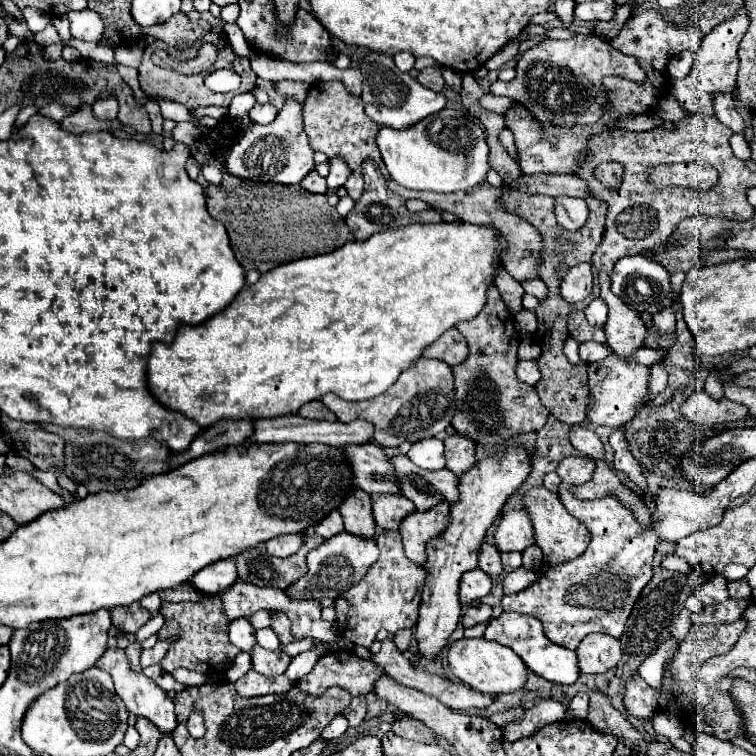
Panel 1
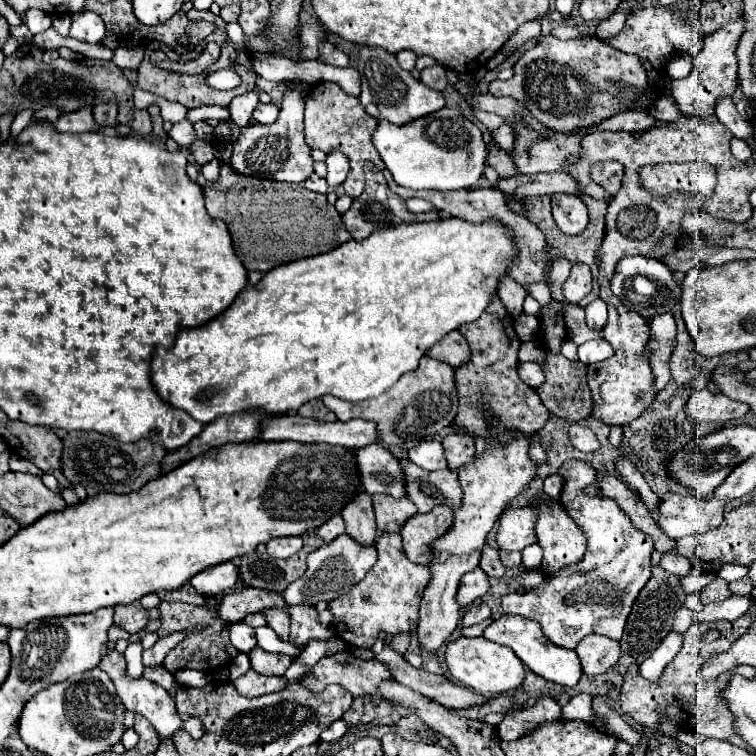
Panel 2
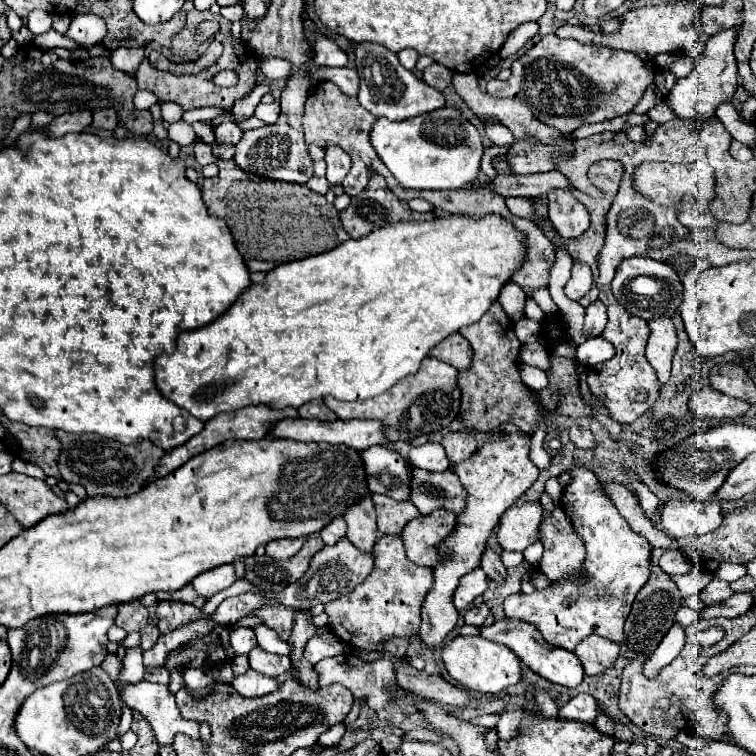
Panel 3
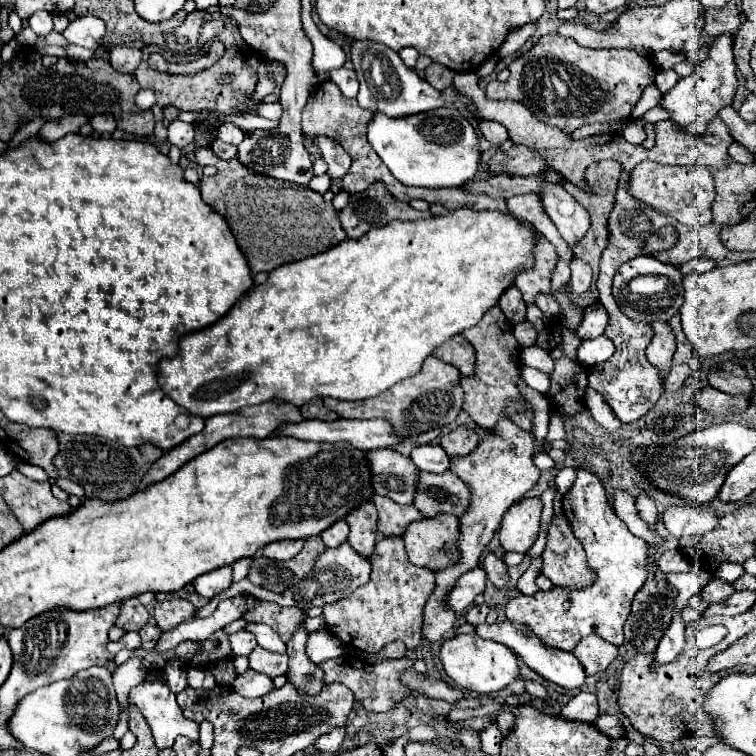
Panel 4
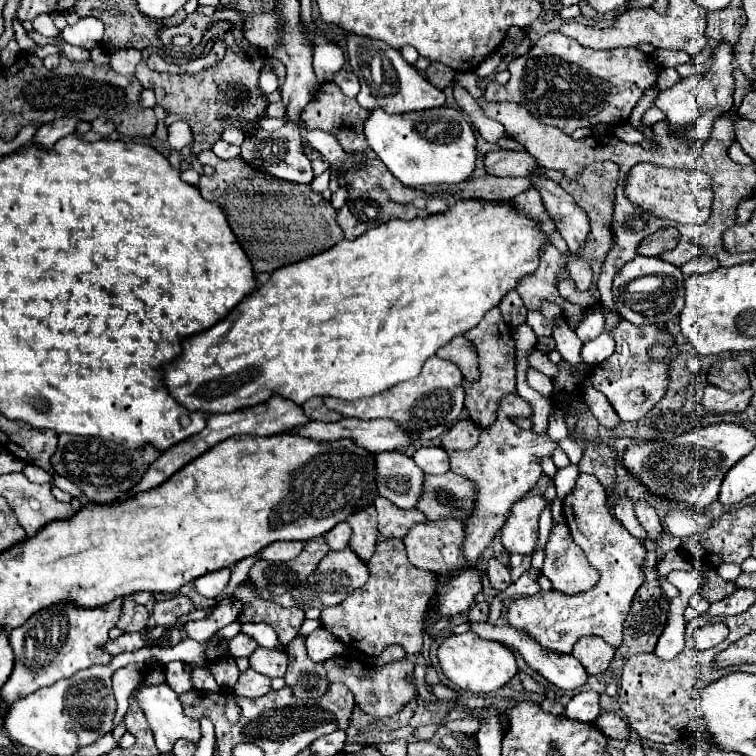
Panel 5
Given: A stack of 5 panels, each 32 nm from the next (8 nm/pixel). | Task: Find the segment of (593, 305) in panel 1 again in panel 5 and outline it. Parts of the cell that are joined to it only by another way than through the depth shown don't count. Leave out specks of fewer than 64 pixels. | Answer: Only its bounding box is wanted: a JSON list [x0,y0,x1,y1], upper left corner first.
[576,306,604,342]

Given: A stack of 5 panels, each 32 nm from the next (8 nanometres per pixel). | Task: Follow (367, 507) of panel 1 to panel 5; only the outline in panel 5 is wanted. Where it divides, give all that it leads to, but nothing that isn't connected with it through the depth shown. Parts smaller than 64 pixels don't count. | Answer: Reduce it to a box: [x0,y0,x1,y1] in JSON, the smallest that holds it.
[348,508,378,562]

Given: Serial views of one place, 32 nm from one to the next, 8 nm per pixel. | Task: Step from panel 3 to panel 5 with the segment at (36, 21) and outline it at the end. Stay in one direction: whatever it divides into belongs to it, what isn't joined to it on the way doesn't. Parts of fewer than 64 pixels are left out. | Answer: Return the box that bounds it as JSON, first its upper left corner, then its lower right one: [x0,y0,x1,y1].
[32,14,62,38]

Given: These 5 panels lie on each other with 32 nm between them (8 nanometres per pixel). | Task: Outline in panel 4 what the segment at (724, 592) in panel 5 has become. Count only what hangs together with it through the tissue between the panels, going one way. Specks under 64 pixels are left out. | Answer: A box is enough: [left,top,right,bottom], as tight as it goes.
[700,574,734,604]

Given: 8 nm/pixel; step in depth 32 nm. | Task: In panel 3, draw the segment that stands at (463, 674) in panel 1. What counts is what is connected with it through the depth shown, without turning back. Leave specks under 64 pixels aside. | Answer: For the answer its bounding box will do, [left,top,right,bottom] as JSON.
[442,636,522,694]

